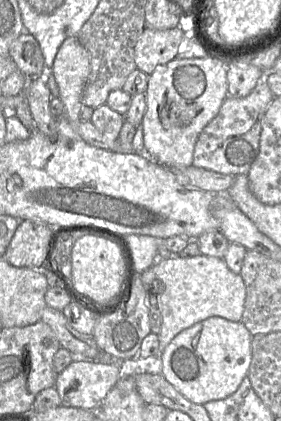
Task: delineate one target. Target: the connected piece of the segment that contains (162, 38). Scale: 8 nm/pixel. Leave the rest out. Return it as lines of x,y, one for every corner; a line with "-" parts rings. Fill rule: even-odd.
179,26
166,30
145,28
139,36
134,52
136,67
151,75
157,66
175,59
184,32

